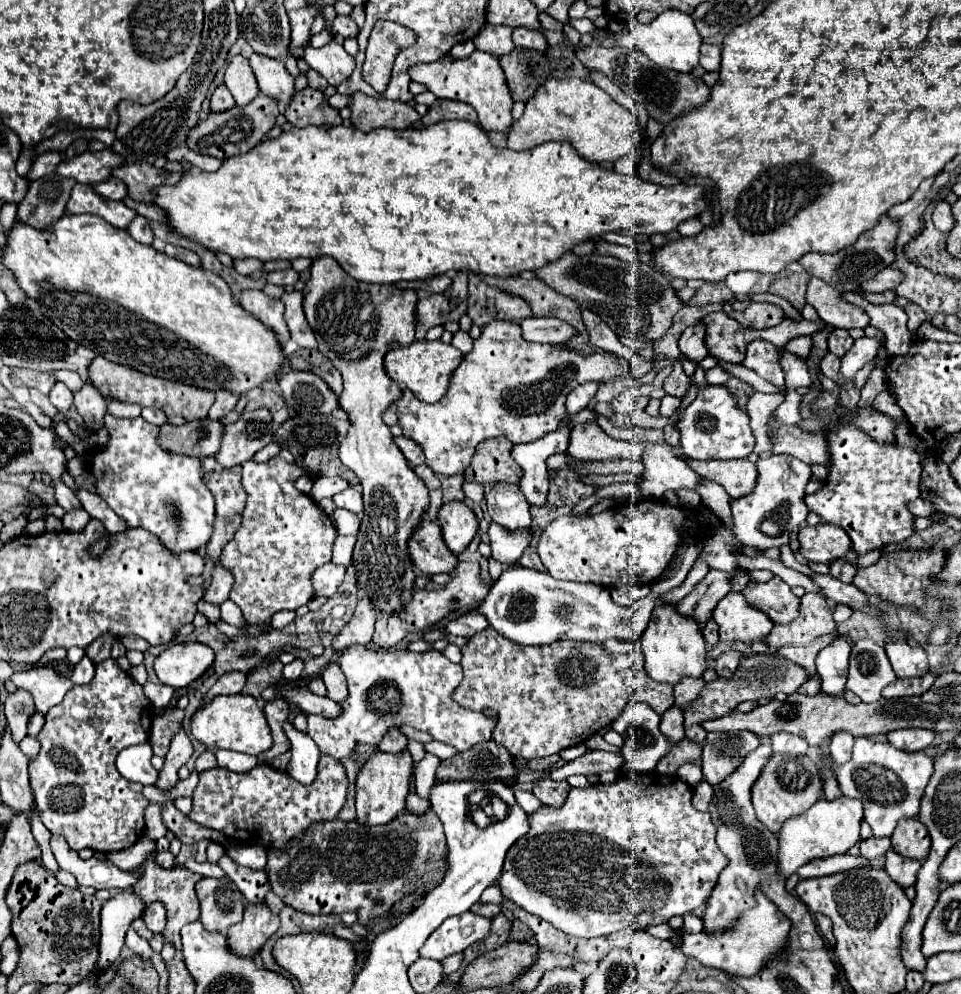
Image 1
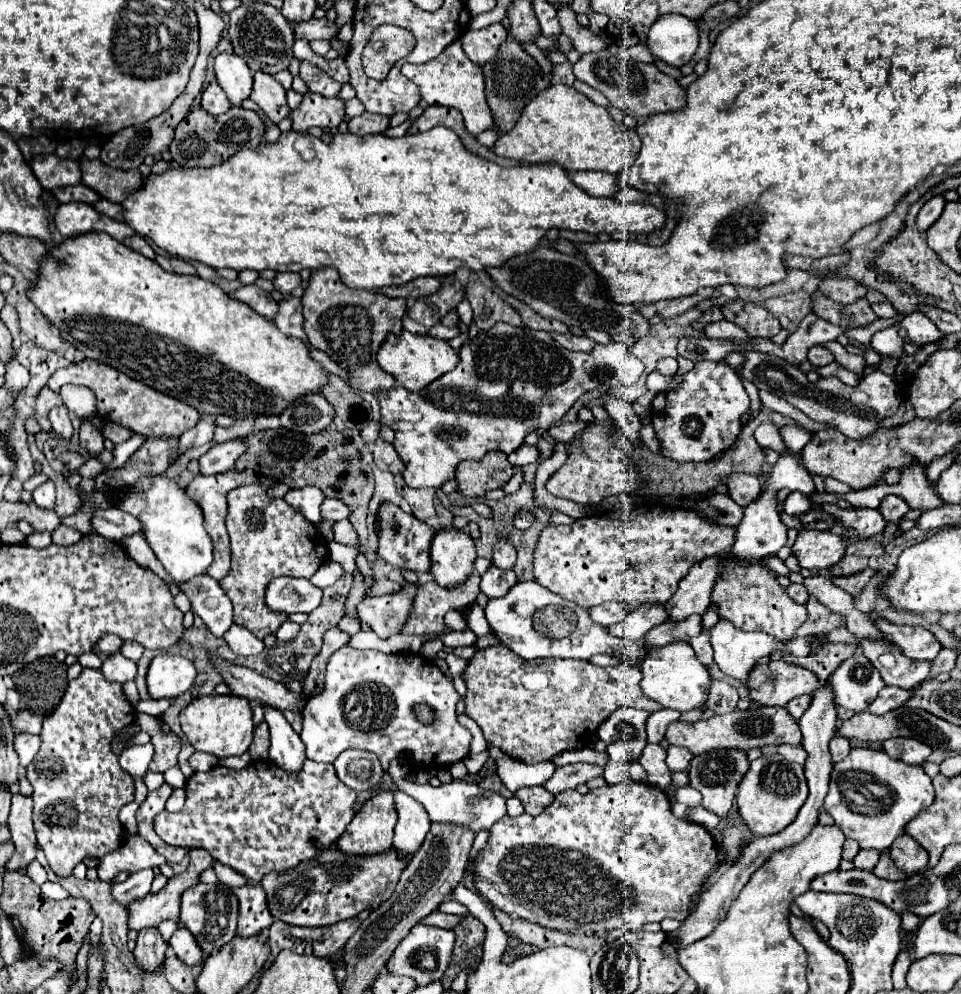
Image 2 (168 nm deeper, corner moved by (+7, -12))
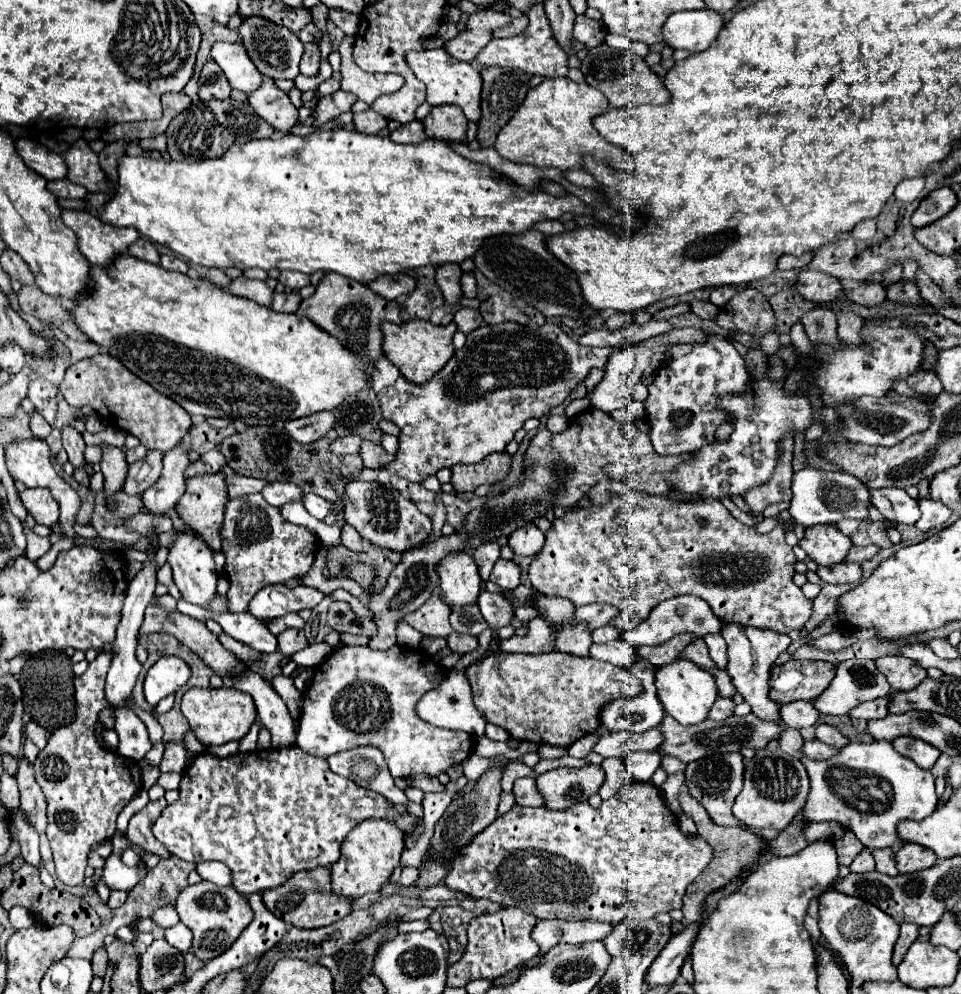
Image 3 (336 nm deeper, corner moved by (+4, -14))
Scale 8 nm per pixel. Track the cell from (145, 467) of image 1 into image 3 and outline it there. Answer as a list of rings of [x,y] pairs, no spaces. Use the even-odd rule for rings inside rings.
[[[175,532],[173,544],[169,546],[167,562],[173,570],[173,580],[183,594],[183,598],[191,604],[207,606],[207,602],[215,594],[215,584],[217,584],[217,572],[215,572],[215,560],[213,560],[213,550],[207,546],[207,542],[197,534],[197,532]]]

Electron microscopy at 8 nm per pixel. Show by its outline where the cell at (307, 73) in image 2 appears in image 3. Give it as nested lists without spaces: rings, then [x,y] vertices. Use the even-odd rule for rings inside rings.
[[[307,44],[305,54],[301,58],[301,74],[315,78],[319,74],[319,46],[317,44]]]

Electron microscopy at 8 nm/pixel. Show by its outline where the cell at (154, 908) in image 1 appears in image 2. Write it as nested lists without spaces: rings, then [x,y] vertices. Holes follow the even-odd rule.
[[[144,928],[140,930],[140,936],[136,940],[134,958],[140,968],[146,972],[156,972],[164,966],[164,954],[168,944],[162,940],[160,932],[156,928]]]

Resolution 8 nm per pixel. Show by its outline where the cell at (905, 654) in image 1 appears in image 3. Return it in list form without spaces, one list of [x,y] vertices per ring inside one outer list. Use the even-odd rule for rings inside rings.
[[[883,656],[875,664],[895,692],[907,692],[927,678],[927,670],[921,664],[903,656]]]

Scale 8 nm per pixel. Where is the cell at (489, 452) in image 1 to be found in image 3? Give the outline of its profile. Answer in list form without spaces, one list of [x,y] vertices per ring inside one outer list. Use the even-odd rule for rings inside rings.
[[[495,452],[479,464],[459,464],[453,466],[453,490],[455,492],[473,492],[481,484],[495,484],[507,478],[511,470],[511,456],[507,452]]]

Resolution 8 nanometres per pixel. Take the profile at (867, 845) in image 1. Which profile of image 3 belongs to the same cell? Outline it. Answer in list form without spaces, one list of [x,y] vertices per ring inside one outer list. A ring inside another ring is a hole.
[[[865,848],[855,860],[853,860],[853,864],[851,864],[851,872],[871,872],[871,870],[875,870],[875,858],[873,858],[873,854]]]

